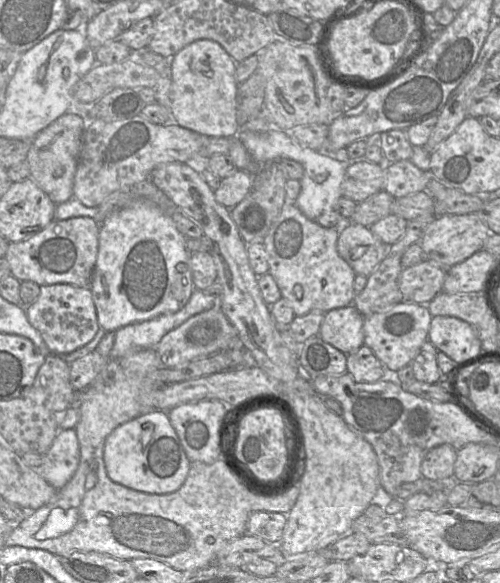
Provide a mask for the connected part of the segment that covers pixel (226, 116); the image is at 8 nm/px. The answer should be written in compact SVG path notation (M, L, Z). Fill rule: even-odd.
M196 40L177 52L169 64L173 122L207 137L236 137L240 131L236 66L237 63L226 50L213 40Z

